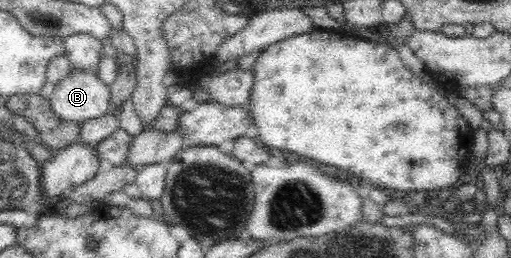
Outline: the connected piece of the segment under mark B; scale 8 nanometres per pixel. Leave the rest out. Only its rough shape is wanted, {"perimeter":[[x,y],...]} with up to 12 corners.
{"perimeter":[[73,68],[48,101],[59,119],[82,123],[109,112],[110,87]]}

